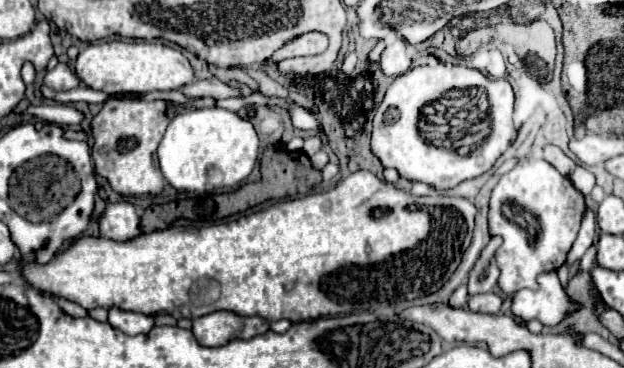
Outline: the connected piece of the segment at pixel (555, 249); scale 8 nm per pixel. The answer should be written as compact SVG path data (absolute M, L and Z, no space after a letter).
M525 158L503 174L493 188L489 202L491 234L503 236L503 244L495 254L501 268L499 288L503 294L509 296L521 288L537 288L535 276L557 270L577 238L583 214L583 194L543 158Z

